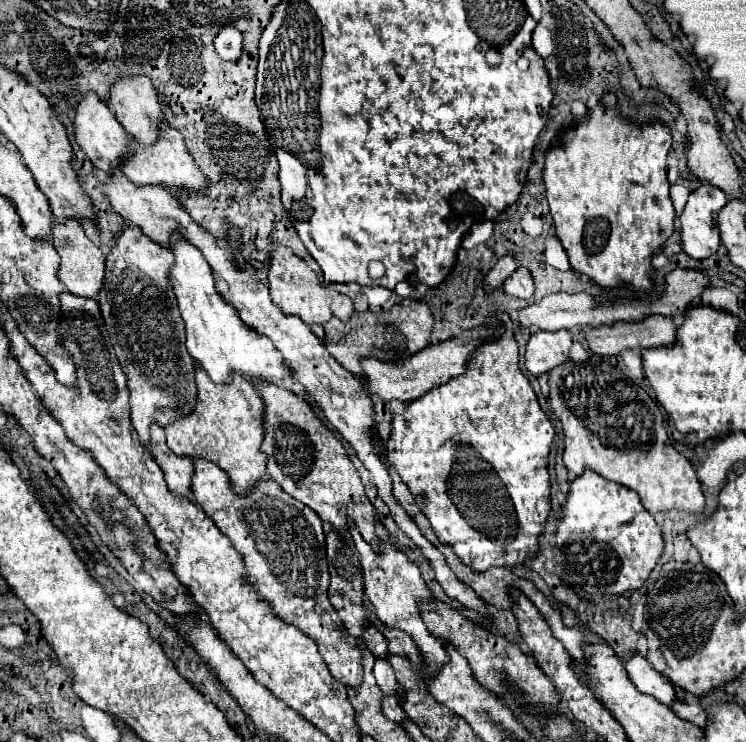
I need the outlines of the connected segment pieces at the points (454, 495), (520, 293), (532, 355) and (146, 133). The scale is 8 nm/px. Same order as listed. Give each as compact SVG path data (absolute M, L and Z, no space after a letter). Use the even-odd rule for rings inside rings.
M495 310L493 316L491 316L491 322L493 322L493 326L491 326L493 330L495 328L501 328L503 332L499 336L493 336L489 340L479 342L479 346L471 352L471 356L469 356L469 360L465 364L465 372L461 376L453 376L447 382L443 382L443 384L431 388L429 392L425 392L421 398L407 402L405 412L393 416L391 434L387 438L387 460L397 470L397 474L407 484L407 488L411 490L411 494L413 494L415 502L419 504L421 512L429 518L429 522L431 522L437 538L441 542L451 544L453 550L455 550L455 554L463 560L463 564L471 566L475 572L483 572L483 570L493 568L493 566L513 566L513 564L523 562L525 558L533 556L539 550L537 536L543 532L543 524L545 524L545 520L549 516L549 510L551 510L551 506L549 506L551 484L549 484L547 462L549 462L549 448L551 448L551 442L553 442L555 432L553 432L553 426L547 420L545 412L541 410L541 406L537 402L537 396L535 396L529 380L519 370L519 350L517 350L517 342L513 338L513 324L511 324L511 318L509 318L507 310ZM465 444L473 446L475 452L455 452L455 446L465 446Z
M519 266L505 282L503 282L503 290L511 296L517 296L517 298L533 298L533 292L535 292L535 284L533 284L533 276L527 268Z
M567 330L533 332L525 350L525 366L533 376L549 372L569 358L569 348L571 334Z
M119 76L119 80L115 80L115 84L111 84L107 104L113 110L113 114L117 116L117 120L121 122L121 126L133 138L137 138L143 144L153 144L157 140L157 130L159 130L163 110L161 110L161 104L157 102L155 88L147 76Z

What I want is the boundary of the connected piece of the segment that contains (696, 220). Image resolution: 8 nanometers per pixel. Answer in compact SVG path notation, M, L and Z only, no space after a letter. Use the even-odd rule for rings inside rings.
M703 184L691 192L687 206L681 214L681 248L691 258L707 258L719 248L719 230L715 218L727 204L727 194L713 186Z

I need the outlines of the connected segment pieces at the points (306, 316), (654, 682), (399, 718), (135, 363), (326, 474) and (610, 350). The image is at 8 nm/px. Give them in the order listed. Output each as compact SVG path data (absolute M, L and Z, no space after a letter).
M279 246L271 252L269 260L269 292L271 300L287 314L297 314L307 324L325 324L331 316L337 316L339 320L347 320L353 314L353 302L349 296L339 294L335 290L329 290L321 286L317 274L291 252L287 246Z
M639 652L631 654L631 658L625 662L625 670L631 678L631 682L637 686L639 692L655 696L663 704L671 704L675 698L675 690L669 678L659 674Z
M383 694L381 710L383 710L383 714L385 714L389 720L393 720L393 722L403 722L403 720L407 720L407 716L405 716L405 712L403 712L403 708L401 708L401 704L399 704L399 700L397 700L395 694Z
M127 226L119 232L115 244L111 246L111 254L105 264L103 288L99 292L99 308L103 320L107 324L111 344L115 344L117 360L129 376L131 388L131 422L149 450L149 424L157 420L161 426L175 420L175 416L187 414L189 406L195 404L195 380L193 380L193 358L185 348L185 324L177 308L177 300L171 284L167 282L167 268L171 268L171 250L159 246L149 236L141 232L139 226Z
M251 380L259 390L265 404L263 412L263 444L261 452L267 454L267 474L275 480L289 496L313 508L325 524L331 524L337 532L347 528L347 518L351 518L363 540L377 548L379 538L375 536L375 508L365 496L361 478L353 468L345 448L335 438L335 434L315 416L309 402L281 390L271 382Z
M651 316L639 322L619 322L603 328L587 328L583 332L595 354L611 356L625 348L671 346L675 342L675 328L671 318Z

